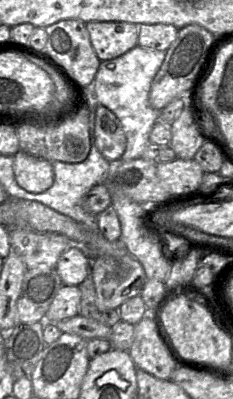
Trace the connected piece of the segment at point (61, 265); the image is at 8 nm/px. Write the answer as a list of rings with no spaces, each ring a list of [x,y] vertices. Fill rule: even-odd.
[[[72,244],[59,258],[56,270],[64,285],[79,286],[91,275],[91,259],[82,246]]]

